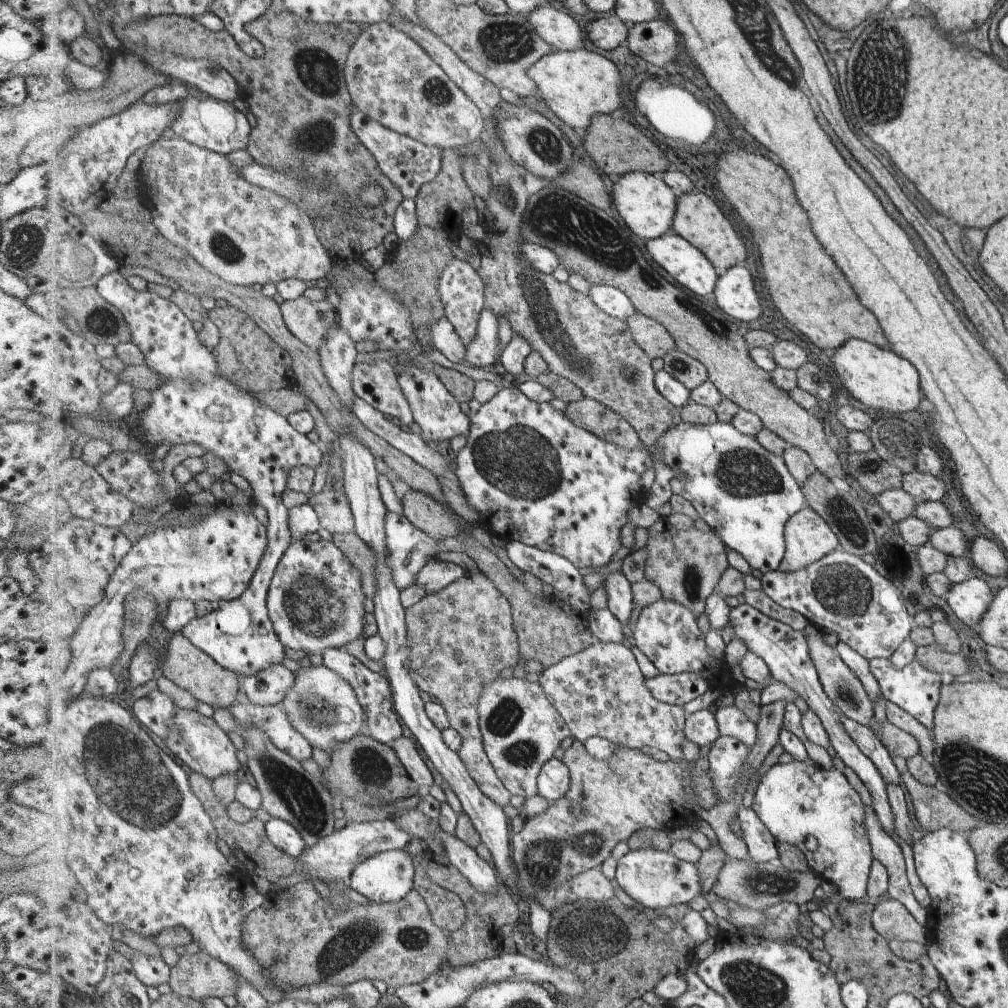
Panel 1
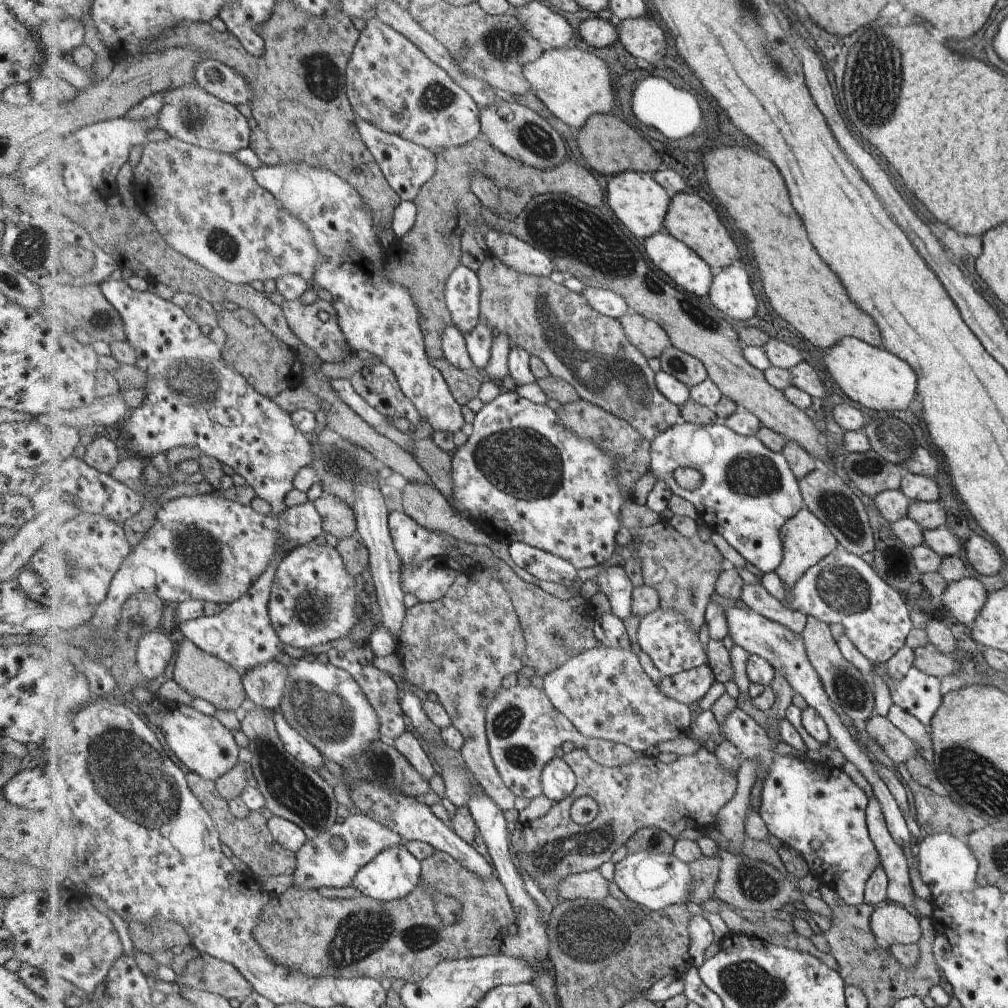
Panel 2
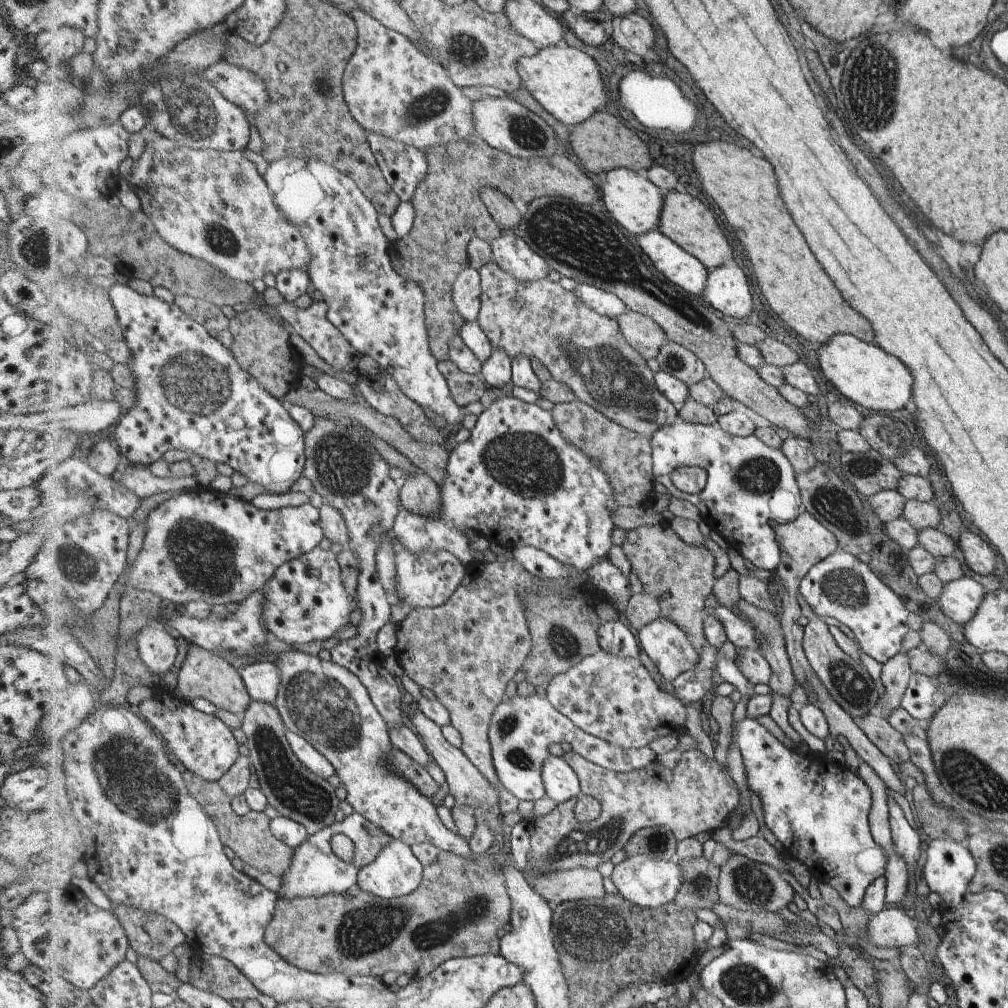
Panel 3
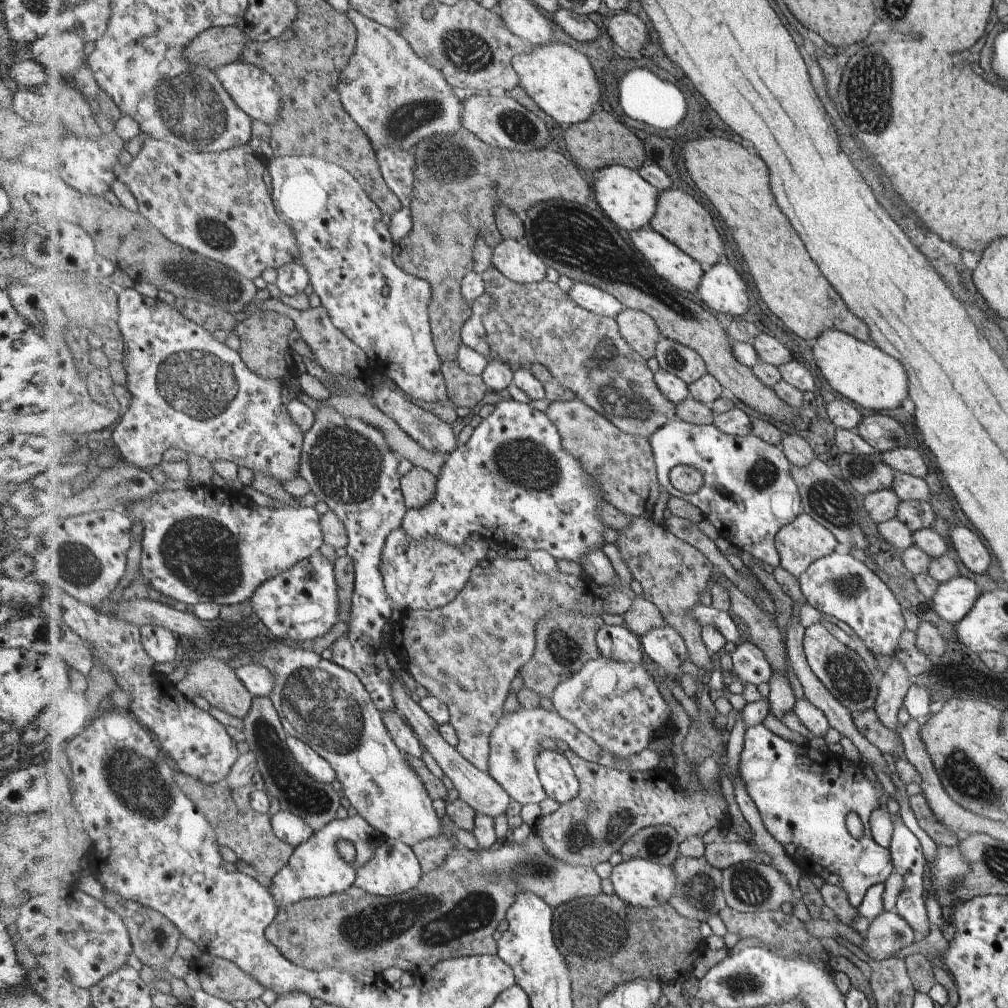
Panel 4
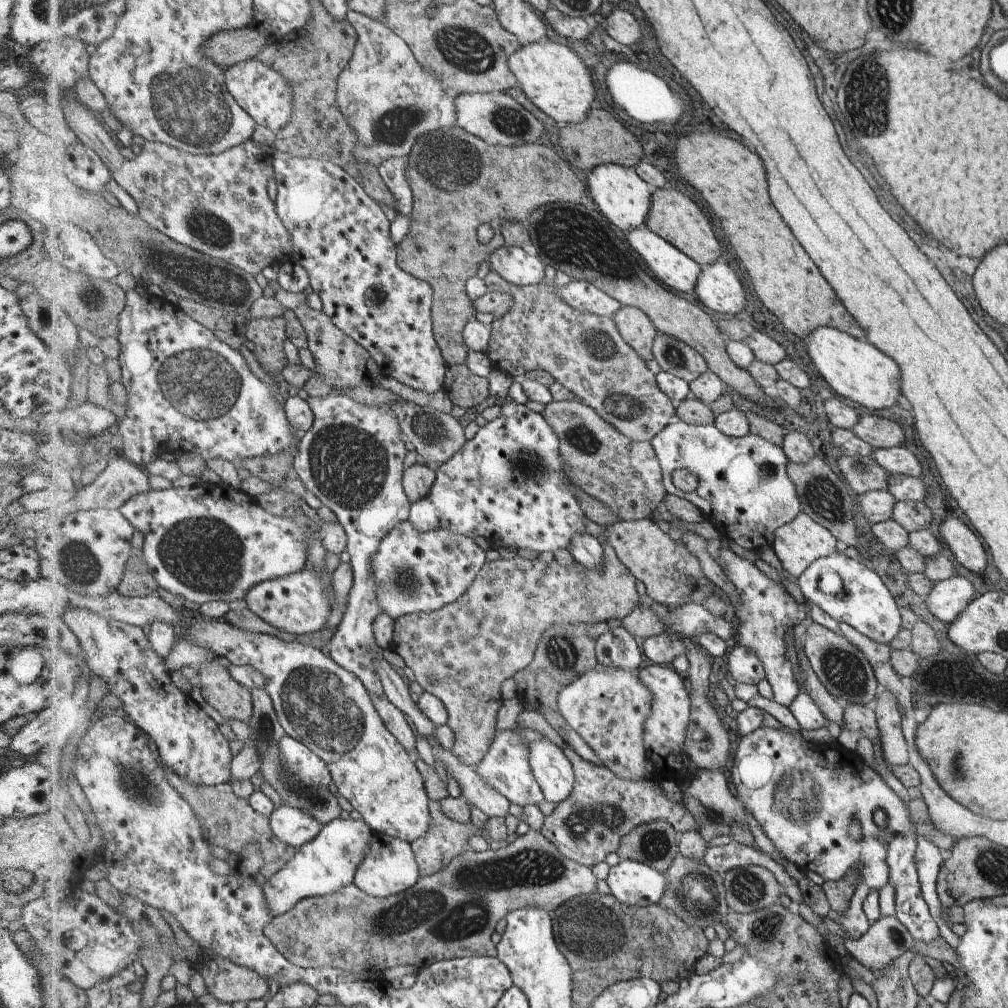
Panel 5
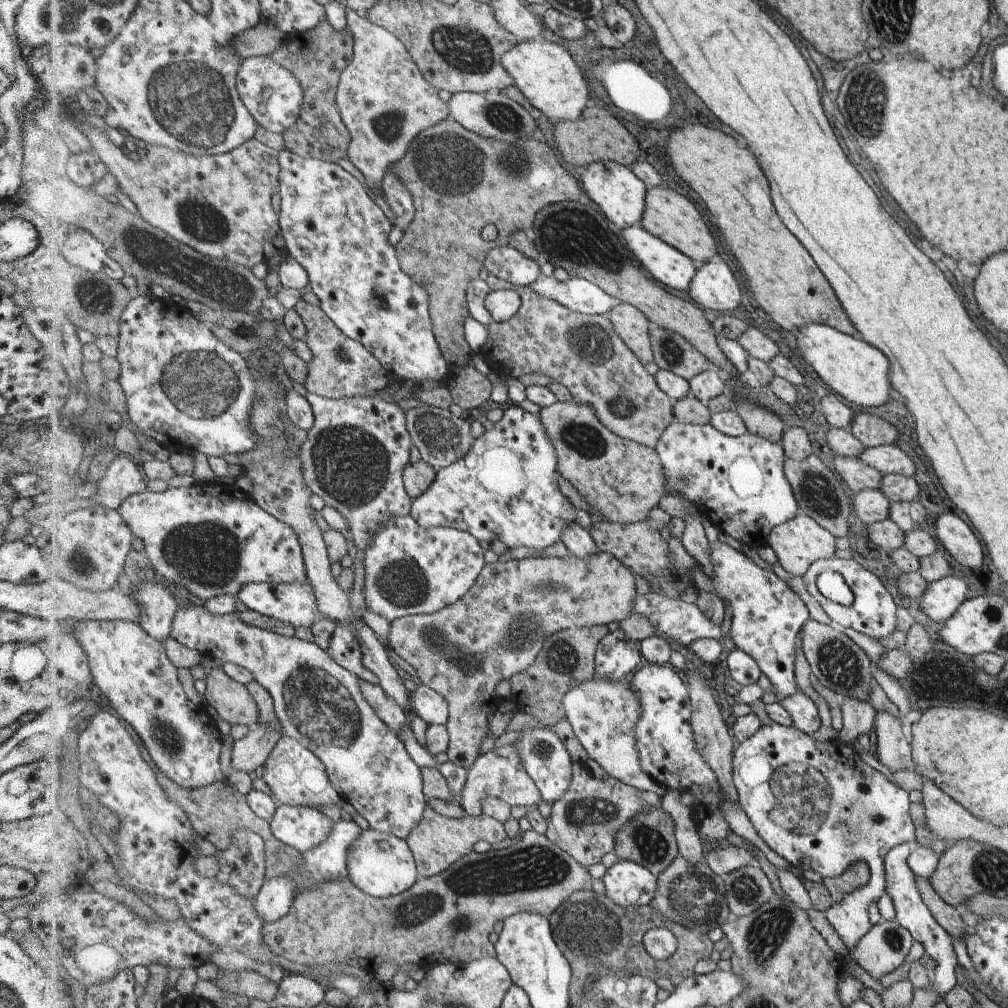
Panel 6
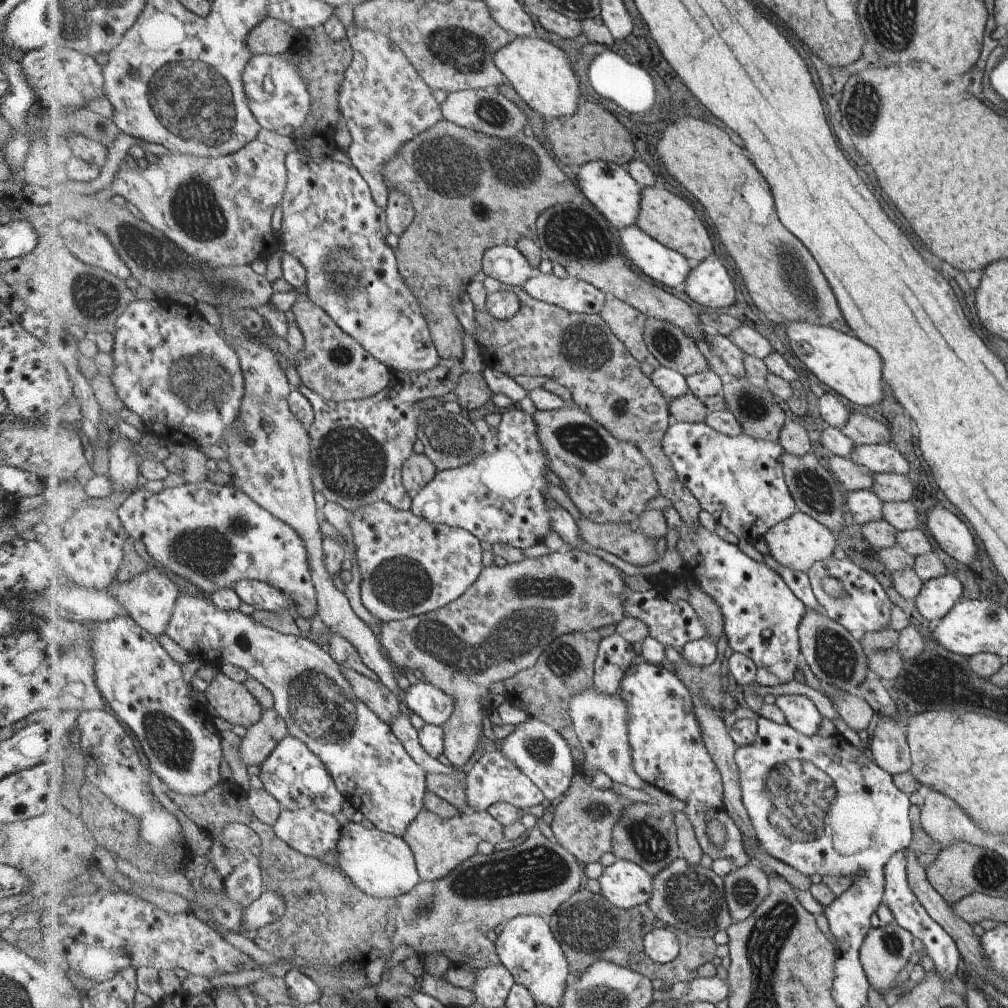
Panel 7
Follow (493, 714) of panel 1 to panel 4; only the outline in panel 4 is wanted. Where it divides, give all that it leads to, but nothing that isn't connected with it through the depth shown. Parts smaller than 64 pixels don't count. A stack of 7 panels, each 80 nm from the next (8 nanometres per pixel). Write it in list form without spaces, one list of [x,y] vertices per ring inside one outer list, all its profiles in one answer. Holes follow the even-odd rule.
[[[521,704],[513,711],[505,712],[501,716],[497,729],[489,738],[489,770],[491,778],[495,778],[502,788],[507,790],[512,800],[517,800],[521,805],[530,803],[539,804],[548,798],[547,792],[541,783],[539,770],[537,770],[537,756],[541,754],[543,747],[541,740],[549,738],[552,741],[565,741],[576,754],[584,760],[613,768],[619,771],[649,771],[659,767],[659,754],[647,748],[643,753],[633,754],[631,758],[617,758],[611,754],[606,747],[595,742],[589,734],[585,734],[575,726],[573,722],[567,720],[557,711],[549,711],[541,706],[536,708],[525,708]]]

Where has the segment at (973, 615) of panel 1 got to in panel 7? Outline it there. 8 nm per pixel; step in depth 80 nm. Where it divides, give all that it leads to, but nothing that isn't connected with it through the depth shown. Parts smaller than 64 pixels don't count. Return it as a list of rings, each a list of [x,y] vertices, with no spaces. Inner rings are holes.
[[[943,573],[937,578],[922,582],[914,604],[925,620],[936,623],[952,609],[960,596],[962,591],[959,581]]]

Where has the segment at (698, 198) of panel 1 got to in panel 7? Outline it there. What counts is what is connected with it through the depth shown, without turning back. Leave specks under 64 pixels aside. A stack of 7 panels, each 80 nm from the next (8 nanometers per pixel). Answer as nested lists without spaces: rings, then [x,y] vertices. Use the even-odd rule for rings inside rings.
[[[655,184],[643,188],[640,205],[640,216],[636,224],[665,246],[685,255],[693,263],[700,263],[715,252],[713,250],[715,244],[713,244],[703,220],[699,218],[695,208],[689,202],[685,202],[681,196],[669,192],[665,186]]]

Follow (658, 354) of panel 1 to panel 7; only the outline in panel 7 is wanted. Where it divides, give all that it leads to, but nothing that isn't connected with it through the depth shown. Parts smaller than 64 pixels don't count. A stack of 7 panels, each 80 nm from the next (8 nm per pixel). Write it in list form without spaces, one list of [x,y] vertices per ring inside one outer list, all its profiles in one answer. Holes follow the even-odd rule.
[[[609,296],[600,314],[640,363],[646,362],[655,369],[662,366],[645,342],[644,328],[647,317],[645,318],[640,310],[617,297]]]

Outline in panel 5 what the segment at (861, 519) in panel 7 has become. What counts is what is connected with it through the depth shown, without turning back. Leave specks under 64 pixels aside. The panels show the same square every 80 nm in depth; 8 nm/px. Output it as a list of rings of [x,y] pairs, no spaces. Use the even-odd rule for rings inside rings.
[[[887,489],[869,491],[859,496],[859,510],[871,524],[882,523],[893,518],[895,502]]]

